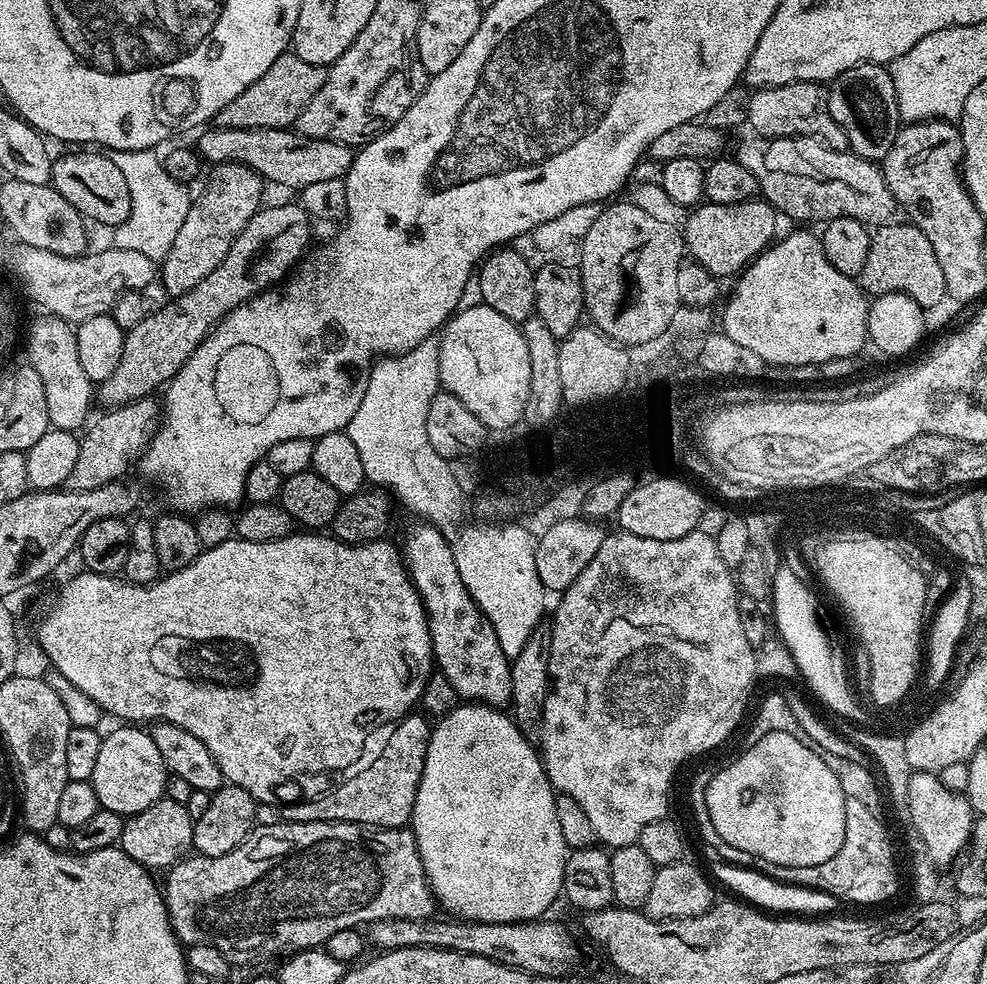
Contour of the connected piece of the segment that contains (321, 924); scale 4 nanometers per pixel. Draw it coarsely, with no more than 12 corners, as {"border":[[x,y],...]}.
{"border":[[253,827],[162,891],[229,965],[427,920],[411,827]]}

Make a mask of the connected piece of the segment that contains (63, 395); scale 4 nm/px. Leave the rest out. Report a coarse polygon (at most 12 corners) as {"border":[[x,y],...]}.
{"border":[[36,314],[22,348],[46,386],[51,427],[89,423],[94,381],[76,330]]}

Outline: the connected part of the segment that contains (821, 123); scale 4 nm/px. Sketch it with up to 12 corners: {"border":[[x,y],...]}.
{"border":[[815,80],[755,89],[757,136],[814,136],[835,152],[847,134]]}

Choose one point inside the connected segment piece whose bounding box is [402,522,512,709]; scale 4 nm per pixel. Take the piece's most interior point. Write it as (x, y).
(465, 647)

